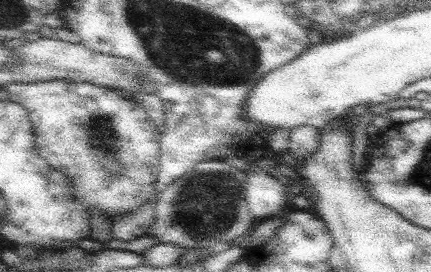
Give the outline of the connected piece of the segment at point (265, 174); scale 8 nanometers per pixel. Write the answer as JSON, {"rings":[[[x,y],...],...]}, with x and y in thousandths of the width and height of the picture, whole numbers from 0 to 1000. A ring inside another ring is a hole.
{"rings":[[[596,614],[571,640],[568,721],[578,776],[599,816],[636,801],[671,750],[677,688],[654,676],[629,632]]]}

